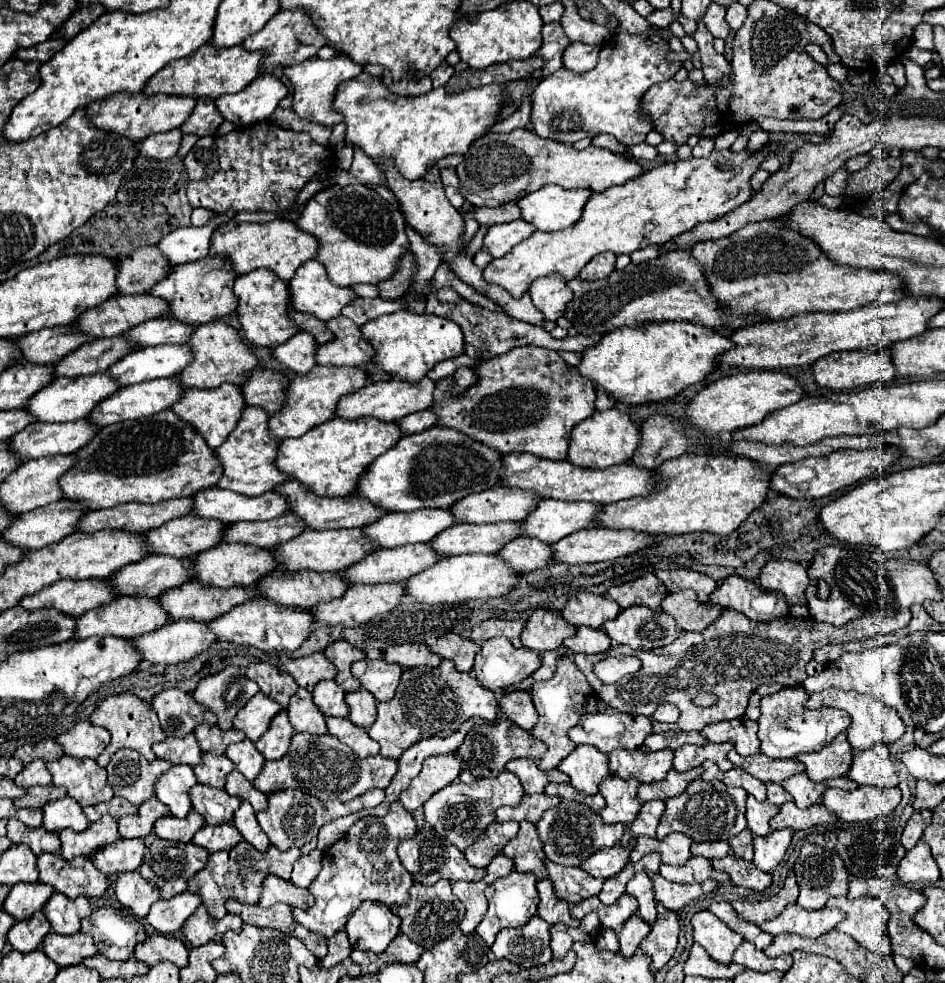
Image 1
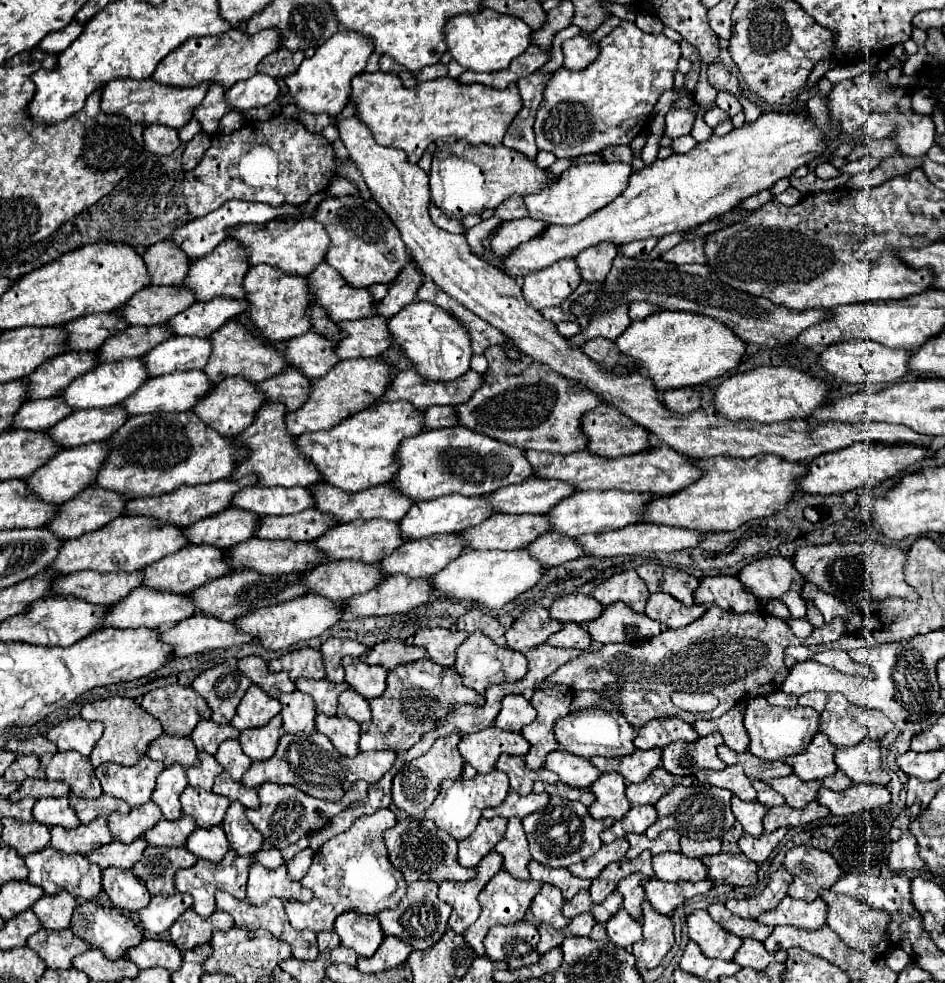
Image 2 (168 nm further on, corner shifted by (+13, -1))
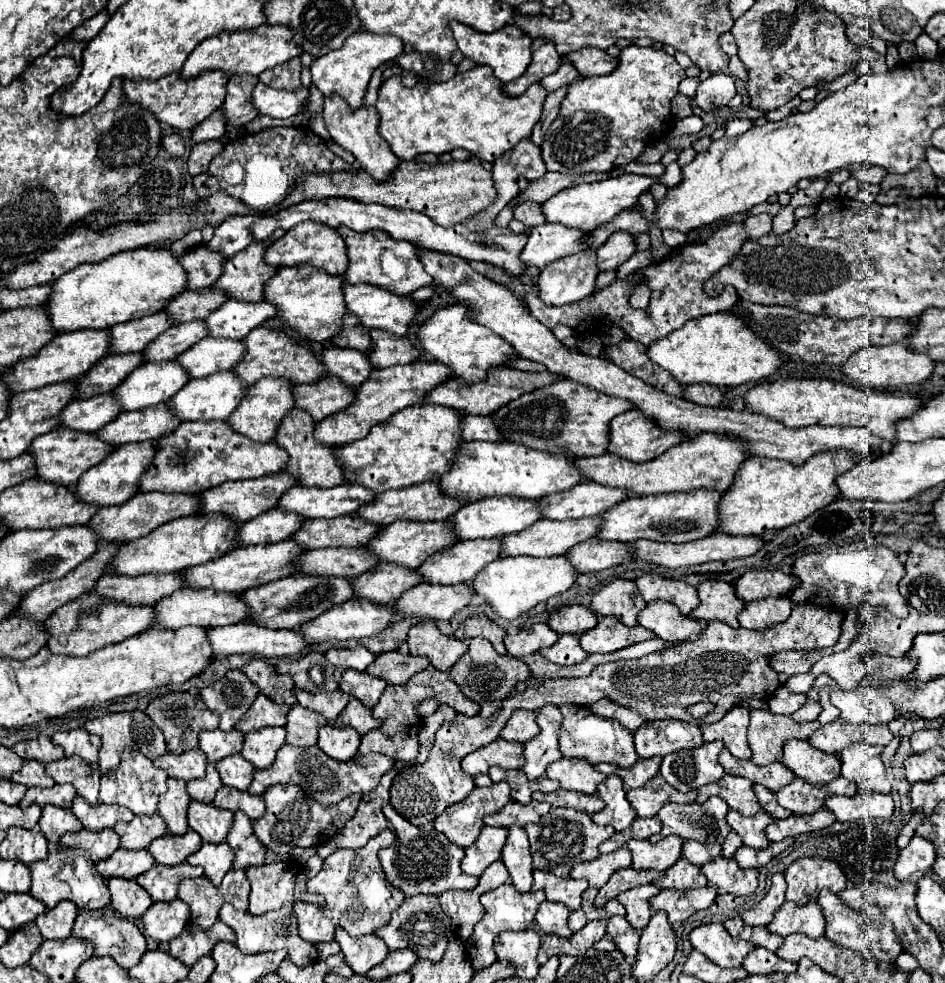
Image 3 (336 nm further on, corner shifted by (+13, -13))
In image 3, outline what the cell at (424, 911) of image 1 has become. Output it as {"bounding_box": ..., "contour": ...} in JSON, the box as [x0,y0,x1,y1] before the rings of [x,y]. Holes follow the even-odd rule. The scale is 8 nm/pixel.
{"bounding_box":[376,894,452,962],"contour":[[[418,894],[418,896],[406,898],[404,904],[392,912],[392,920],[386,926],[378,928],[376,934],[386,942],[388,950],[410,948],[412,952],[418,954],[418,958],[438,962],[446,950],[450,936],[452,936],[452,928],[450,928],[450,918],[440,908],[438,896]]]}

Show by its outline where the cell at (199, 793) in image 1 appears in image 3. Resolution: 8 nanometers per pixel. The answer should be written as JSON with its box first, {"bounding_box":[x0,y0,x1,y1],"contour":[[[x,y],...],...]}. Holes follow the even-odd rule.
{"bounding_box":[188,802,232,842],"contour":[[[190,802],[188,806],[188,826],[198,832],[204,842],[224,842],[232,816],[230,810],[220,810],[214,804]]]}

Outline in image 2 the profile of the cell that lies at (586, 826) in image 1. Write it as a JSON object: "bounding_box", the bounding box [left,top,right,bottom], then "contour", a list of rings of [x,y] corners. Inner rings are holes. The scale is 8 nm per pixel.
{"bounding_box":[522,796,614,868],"contour":[[[552,796],[546,808],[526,816],[522,820],[522,824],[524,824],[524,832],[528,836],[530,854],[536,862],[540,862],[544,866],[552,866],[552,868],[568,868],[570,864],[580,862],[580,860],[592,856],[594,852],[598,852],[598,848],[602,846],[600,832],[604,828],[610,828],[614,824],[614,820],[612,818],[596,820],[590,816],[590,812],[584,804],[572,802],[568,798]]]}

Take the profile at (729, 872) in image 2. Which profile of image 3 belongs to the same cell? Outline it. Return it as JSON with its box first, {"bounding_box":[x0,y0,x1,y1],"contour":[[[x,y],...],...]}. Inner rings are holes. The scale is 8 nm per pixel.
{"bounding_box":[702,856,758,896],"contour":[[[720,856],[720,860],[704,864],[702,872],[708,878],[708,886],[734,896],[748,896],[758,886],[758,870],[742,870],[732,858]]]}

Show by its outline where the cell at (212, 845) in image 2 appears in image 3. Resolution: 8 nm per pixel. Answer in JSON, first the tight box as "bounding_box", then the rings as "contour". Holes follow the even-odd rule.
{"bounding_box":[186,842,234,884],"contour":[[[226,842],[220,844],[202,844],[202,848],[198,852],[194,852],[192,856],[186,858],[188,864],[192,866],[202,866],[204,868],[204,876],[212,882],[212,884],[220,884],[224,874],[232,868],[232,860],[234,860],[234,852]]]}

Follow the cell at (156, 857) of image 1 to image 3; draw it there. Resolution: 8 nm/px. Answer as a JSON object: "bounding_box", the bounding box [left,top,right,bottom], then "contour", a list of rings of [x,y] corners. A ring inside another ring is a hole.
{"bounding_box":[136,862,204,902],"contour":[[[182,862],[176,866],[154,864],[150,870],[140,874],[136,882],[152,896],[154,902],[170,902],[170,900],[176,900],[178,882],[182,878],[198,878],[202,874],[204,872],[200,866],[190,866],[188,862]]]}

